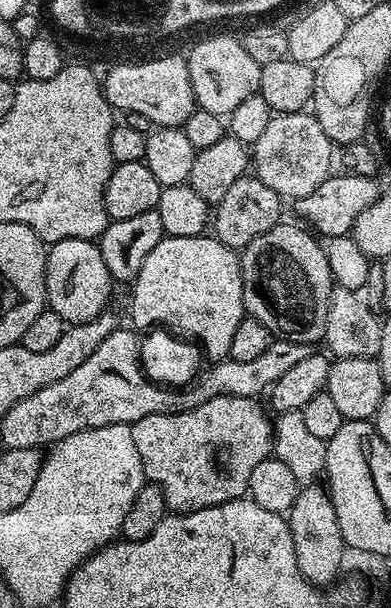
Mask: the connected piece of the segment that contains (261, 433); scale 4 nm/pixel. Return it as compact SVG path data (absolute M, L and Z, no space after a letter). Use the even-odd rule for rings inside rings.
M222 395L188 411L141 417L141 421L130 424L133 445L137 445L137 453L141 456L143 478L150 486L159 487L168 512L200 511L248 494L253 469L272 454L273 423L267 420L268 412L263 412L257 404L255 399Z

